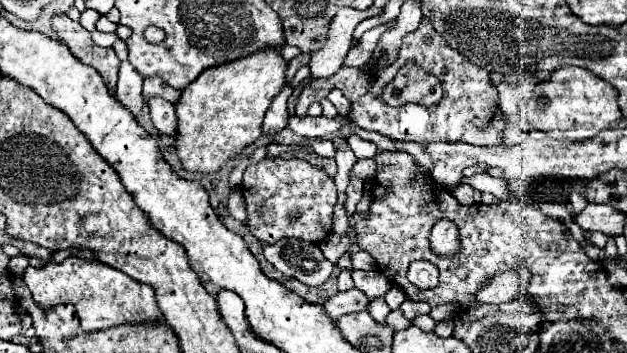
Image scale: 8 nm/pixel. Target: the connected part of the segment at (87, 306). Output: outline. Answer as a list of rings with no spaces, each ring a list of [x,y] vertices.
[[[66,258],[62,264],[48,262],[44,268],[26,268],[24,282],[28,284],[32,298],[42,308],[54,308],[58,304],[72,304],[80,318],[84,332],[98,332],[120,324],[158,324],[164,316],[156,304],[154,288],[132,280],[120,270],[114,270],[96,260]]]

